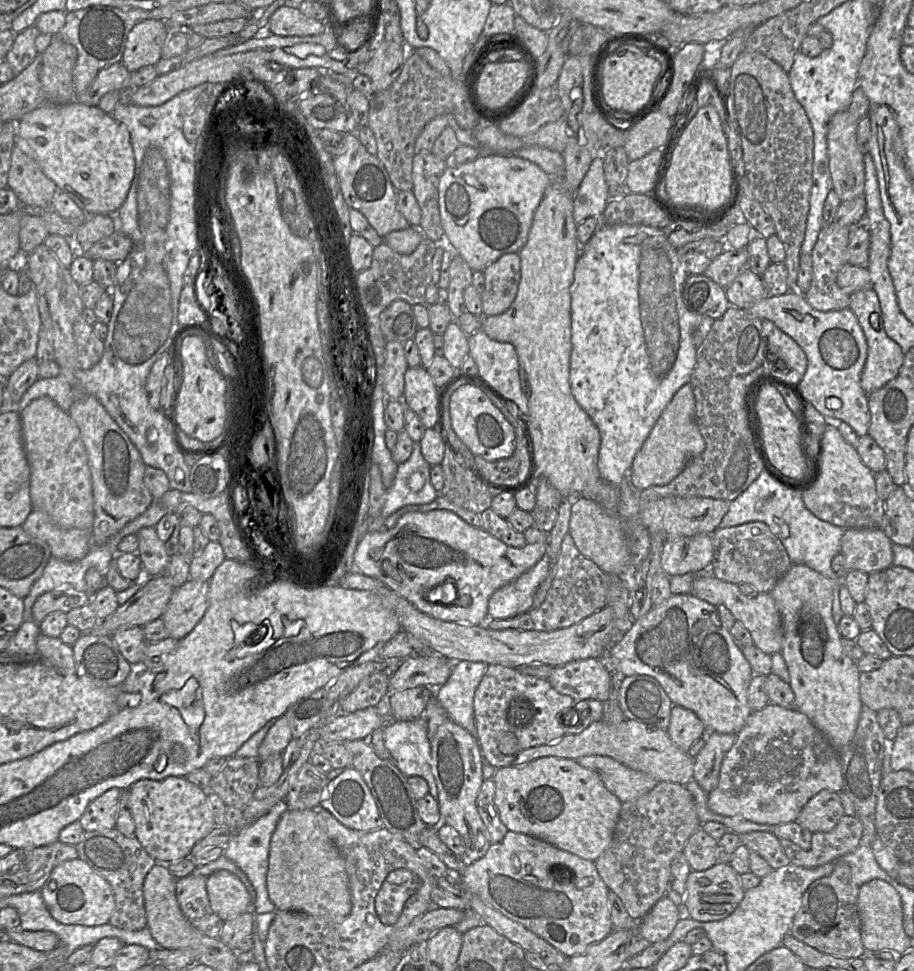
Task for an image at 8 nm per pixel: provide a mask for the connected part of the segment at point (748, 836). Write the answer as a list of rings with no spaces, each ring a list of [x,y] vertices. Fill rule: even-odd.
[[[751,831],[739,836],[740,842],[750,851],[755,851],[762,856],[773,870],[787,866],[790,863],[780,844],[780,840],[773,833]]]

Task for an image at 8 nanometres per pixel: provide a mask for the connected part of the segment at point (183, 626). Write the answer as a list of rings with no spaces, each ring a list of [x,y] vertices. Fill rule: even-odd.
[[[188,579],[175,588],[161,619],[169,637],[182,640],[204,616],[209,605],[209,582]]]

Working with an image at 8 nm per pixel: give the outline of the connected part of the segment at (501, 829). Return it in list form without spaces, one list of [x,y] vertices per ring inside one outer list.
[[[484,779],[477,796],[478,811],[487,827],[492,844],[500,842],[509,830],[502,822],[494,802],[495,789],[493,779]]]

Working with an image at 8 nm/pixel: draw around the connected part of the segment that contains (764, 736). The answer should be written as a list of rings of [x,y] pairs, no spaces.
[[[768,703],[763,709],[752,712],[745,725],[737,733],[734,744],[722,760],[718,784],[708,793],[707,805],[711,811],[722,816],[742,816],[758,824],[779,825],[795,821],[804,805],[821,790],[829,790],[836,793],[844,790],[841,754],[805,714],[797,709],[786,709],[782,706]]]

